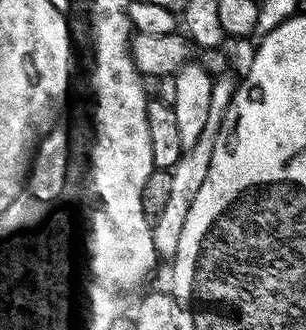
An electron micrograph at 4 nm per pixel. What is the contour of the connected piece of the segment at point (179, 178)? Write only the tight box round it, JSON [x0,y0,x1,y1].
[151,72,238,260]

